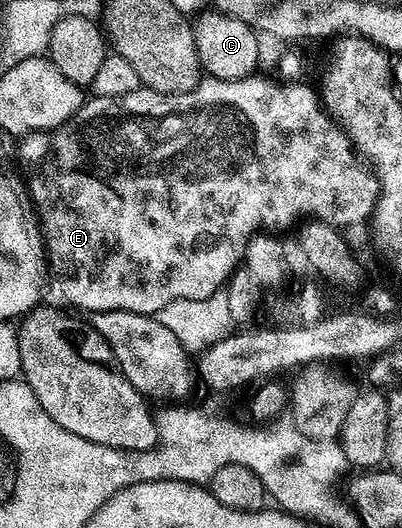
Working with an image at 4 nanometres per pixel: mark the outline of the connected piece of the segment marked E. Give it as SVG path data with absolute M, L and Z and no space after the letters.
M253 74L245 80L213 80L211 78L201 79L200 84L190 92L179 92L178 94L166 94L165 92L156 92L153 88L140 87L138 91L131 92L120 99L106 98L105 96L93 95L91 98L85 99L80 105L78 111L67 120L61 128L53 128L51 132L32 132L31 135L23 137L19 141L20 144L20 160L19 163L24 163L23 171L26 173L26 183L28 185L28 195L32 197L33 205L36 209L36 215L42 225L44 234L44 243L48 254L48 263L54 276L60 279L60 284L64 287L64 296L72 304L77 304L80 308L85 308L88 314L93 312L113 312L114 310L122 310L123 312L137 312L143 316L155 316L157 312L161 312L166 306L170 306L175 300L201 300L202 298L210 298L214 293L221 291L227 285L232 273L241 265L244 259L244 251L250 242L250 238L254 233L258 232L261 227L268 230L280 230L276 228L284 228L291 222L292 216L296 216L299 212L304 213L307 217L317 220L324 220L327 224L333 224L338 229L347 229L347 224L360 224L369 219L372 213L376 211L376 202L381 195L382 187L379 179L375 175L360 176L360 160L357 149L354 147L354 141L343 127L326 111L321 97L316 96L301 82L288 82L279 88L276 84L271 84L268 80L263 80L260 74Z

